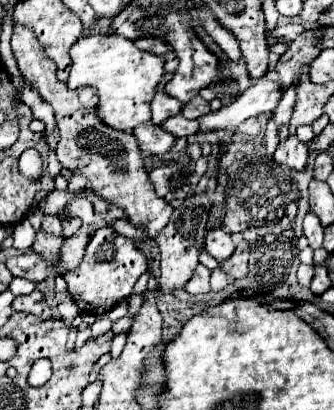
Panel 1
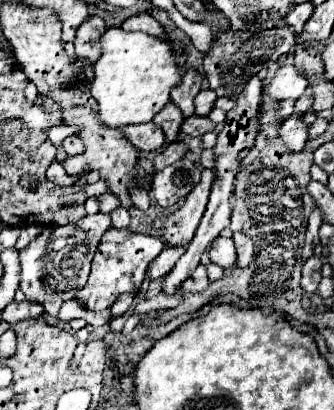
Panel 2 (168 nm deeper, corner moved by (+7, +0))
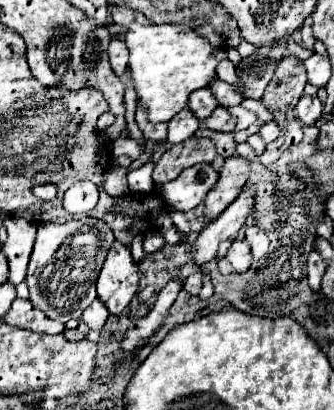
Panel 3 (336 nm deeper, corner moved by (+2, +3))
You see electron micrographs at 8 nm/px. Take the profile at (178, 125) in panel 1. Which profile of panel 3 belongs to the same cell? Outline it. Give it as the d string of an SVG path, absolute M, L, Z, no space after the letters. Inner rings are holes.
M219 106L213 116L209 116L209 120L205 120L205 126L211 130L219 130L219 132L233 132L237 124L237 118L229 114L227 108Z

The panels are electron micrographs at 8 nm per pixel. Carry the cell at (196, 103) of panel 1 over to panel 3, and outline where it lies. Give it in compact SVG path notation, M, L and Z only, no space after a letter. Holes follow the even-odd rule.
M215 80L213 86L211 86L211 92L213 92L213 96L217 96L219 104L225 106L225 108L237 106L237 104L241 104L245 100L245 96L241 92L237 92L235 86L231 86L231 84L223 82L223 80Z

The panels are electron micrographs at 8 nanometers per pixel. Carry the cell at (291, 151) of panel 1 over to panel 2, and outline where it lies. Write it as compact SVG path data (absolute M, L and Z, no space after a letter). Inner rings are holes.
M290 115L278 133L278 139L288 147L288 151L300 153L308 141L308 127L302 121L302 115Z

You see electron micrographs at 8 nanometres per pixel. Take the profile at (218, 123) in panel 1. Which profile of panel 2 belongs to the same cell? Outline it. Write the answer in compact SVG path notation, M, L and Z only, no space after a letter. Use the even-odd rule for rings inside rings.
M282 65L276 77L272 79L272 83L264 89L264 97L274 101L286 101L286 99L296 101L306 87L308 87L308 81L304 79L304 75L300 75L294 69L294 65Z

